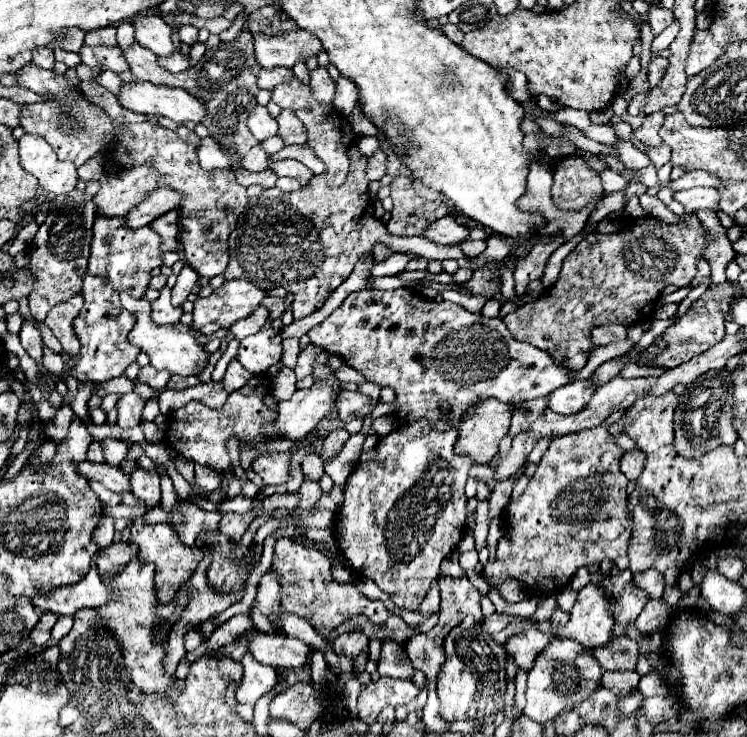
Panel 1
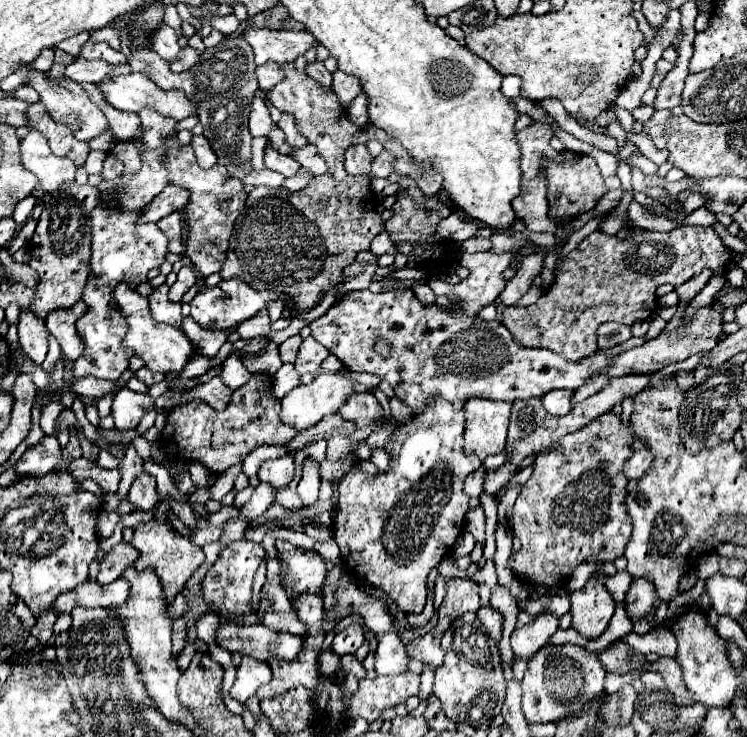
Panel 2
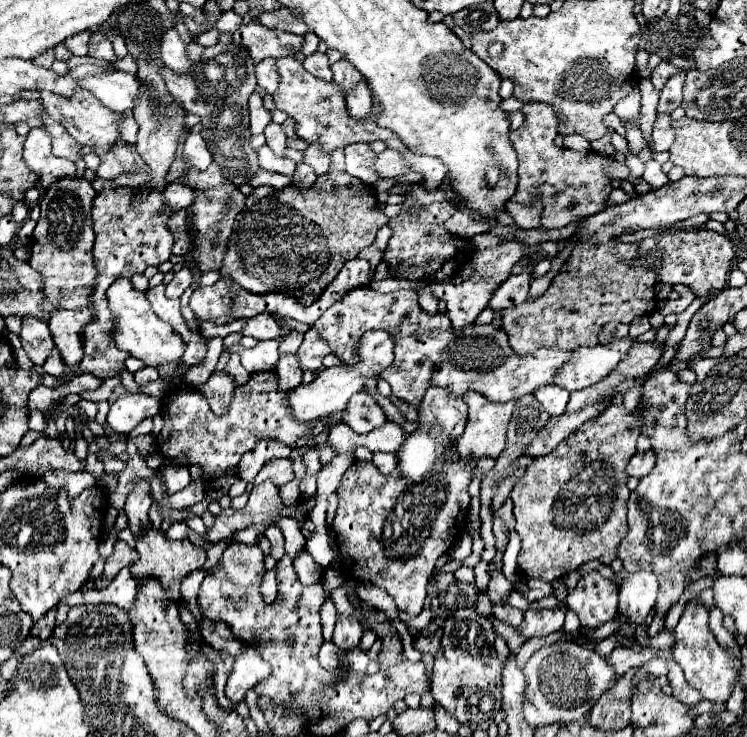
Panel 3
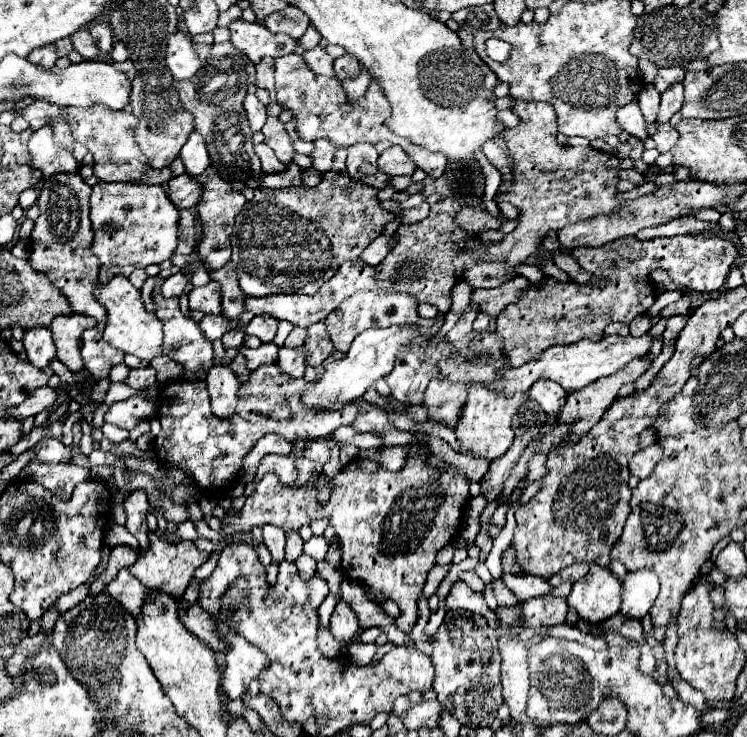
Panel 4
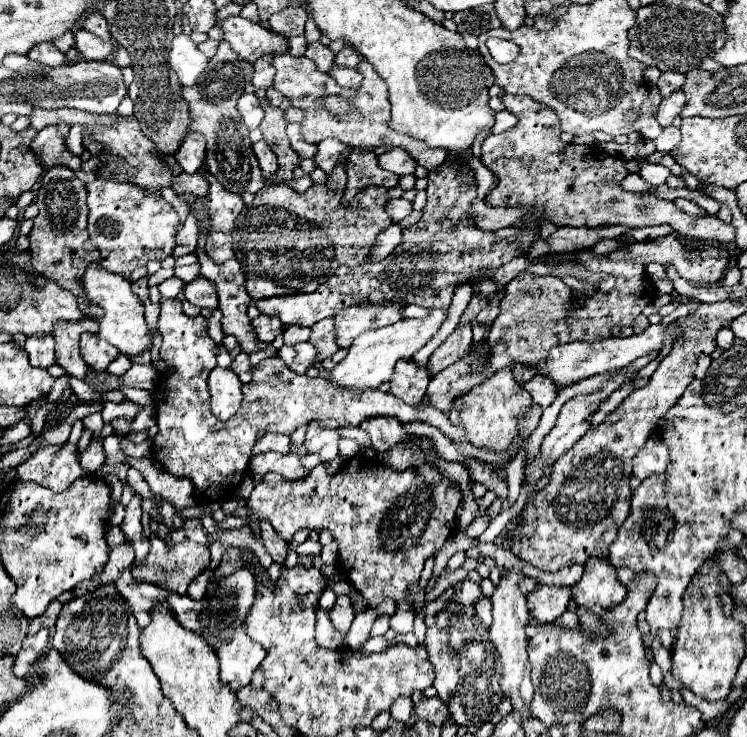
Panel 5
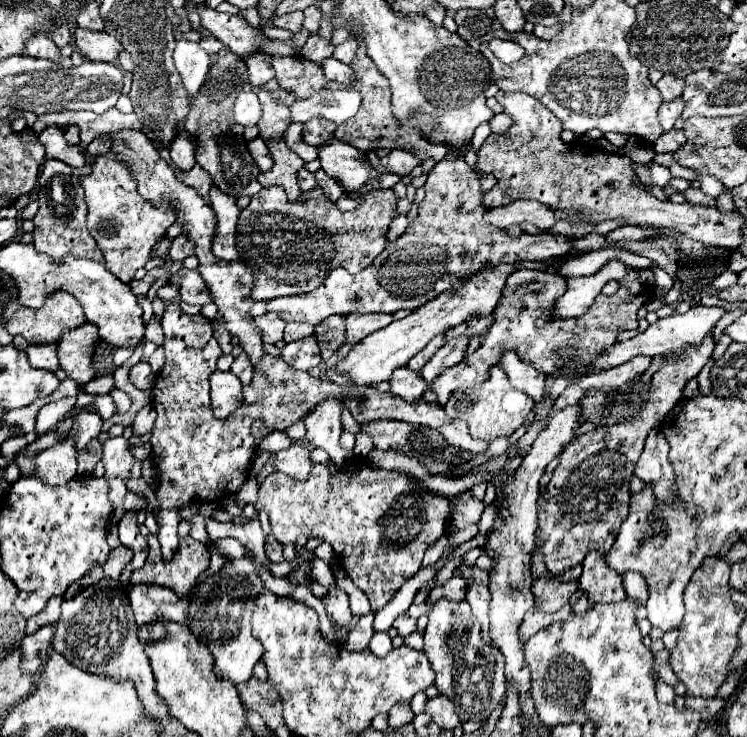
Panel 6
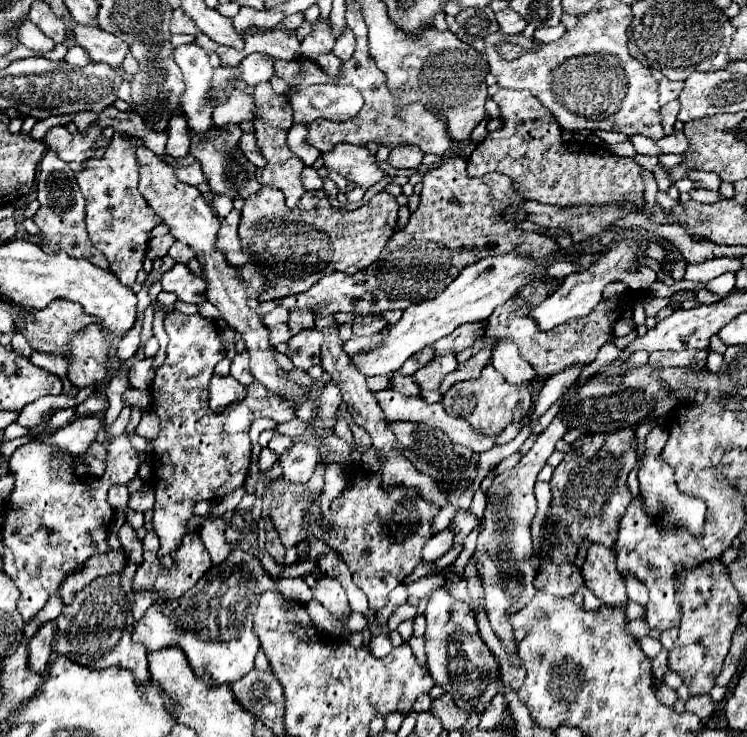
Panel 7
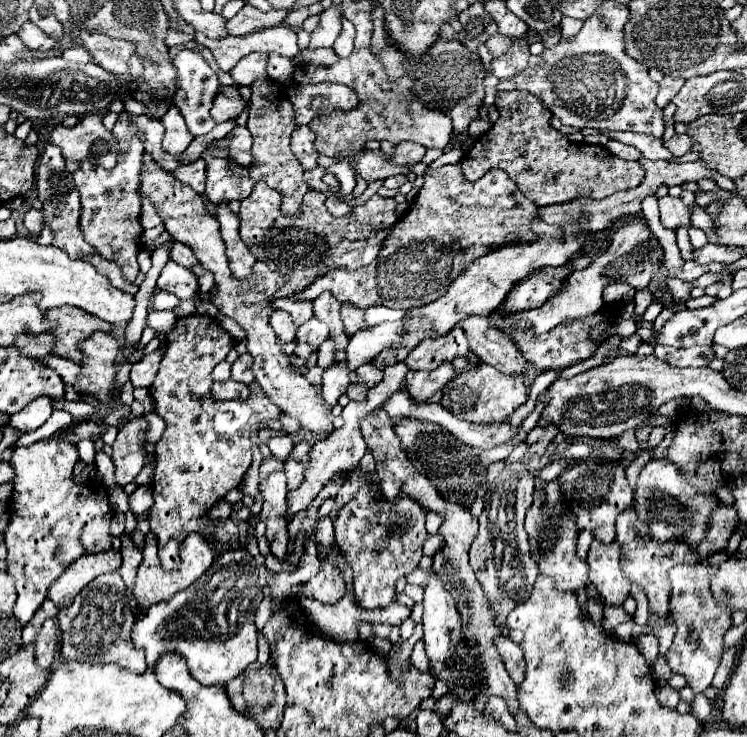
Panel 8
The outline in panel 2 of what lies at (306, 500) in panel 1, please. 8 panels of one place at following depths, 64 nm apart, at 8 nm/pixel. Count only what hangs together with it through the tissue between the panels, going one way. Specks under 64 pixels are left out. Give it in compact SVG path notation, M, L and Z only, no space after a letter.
M314 458L304 460L304 474L302 474L302 480L298 482L296 490L298 490L304 506L310 506L316 502L318 490L320 490L320 476L318 476L318 462Z

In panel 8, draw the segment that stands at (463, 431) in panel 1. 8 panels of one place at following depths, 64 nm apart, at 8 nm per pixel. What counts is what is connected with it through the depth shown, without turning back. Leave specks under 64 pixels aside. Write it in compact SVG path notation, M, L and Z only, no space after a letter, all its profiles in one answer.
M478 364L476 368L470 368L462 372L460 376L454 376L442 390L442 406L448 408L454 416L468 420L468 422L504 422L508 416L526 402L528 398L528 388L522 380L522 376L516 374L504 374L496 370L490 364Z

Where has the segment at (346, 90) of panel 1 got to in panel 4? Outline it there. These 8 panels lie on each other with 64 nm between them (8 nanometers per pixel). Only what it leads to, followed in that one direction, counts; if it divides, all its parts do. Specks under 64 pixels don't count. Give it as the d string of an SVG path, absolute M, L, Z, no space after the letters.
M346 52L344 56L334 60L334 72L338 80L342 80L344 76L356 76L356 72L360 72L360 64L352 54Z

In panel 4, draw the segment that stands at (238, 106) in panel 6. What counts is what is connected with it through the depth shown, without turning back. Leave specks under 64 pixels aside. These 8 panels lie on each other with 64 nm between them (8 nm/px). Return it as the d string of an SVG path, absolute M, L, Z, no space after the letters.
M246 94L246 98L244 98L244 112L246 112L246 118L248 118L250 130L258 132L264 126L266 108L260 104L256 94Z

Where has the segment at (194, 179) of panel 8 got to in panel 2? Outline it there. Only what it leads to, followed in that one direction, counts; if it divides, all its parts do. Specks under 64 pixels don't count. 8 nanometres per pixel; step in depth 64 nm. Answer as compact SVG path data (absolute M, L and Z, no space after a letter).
M168 184L160 196L156 196L146 208L148 208L148 216L144 216L144 220L148 222L158 222L162 220L164 216L176 212L176 210L184 210L186 204L190 200L190 192L180 188L180 186L174 186L174 184Z

